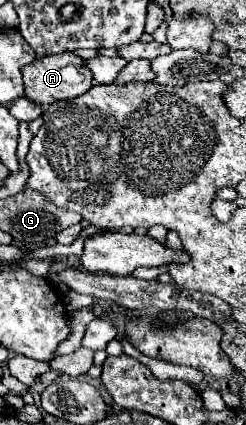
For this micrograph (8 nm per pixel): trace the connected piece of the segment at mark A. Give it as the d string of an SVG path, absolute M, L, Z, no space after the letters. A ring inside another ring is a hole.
M61 53L53 57L39 57L33 63L23 67L23 83L25 83L25 97L29 97L35 103L47 105L53 101L65 101L75 99L83 93L87 93L93 87L93 73L85 65L85 59L81 59L75 53Z

